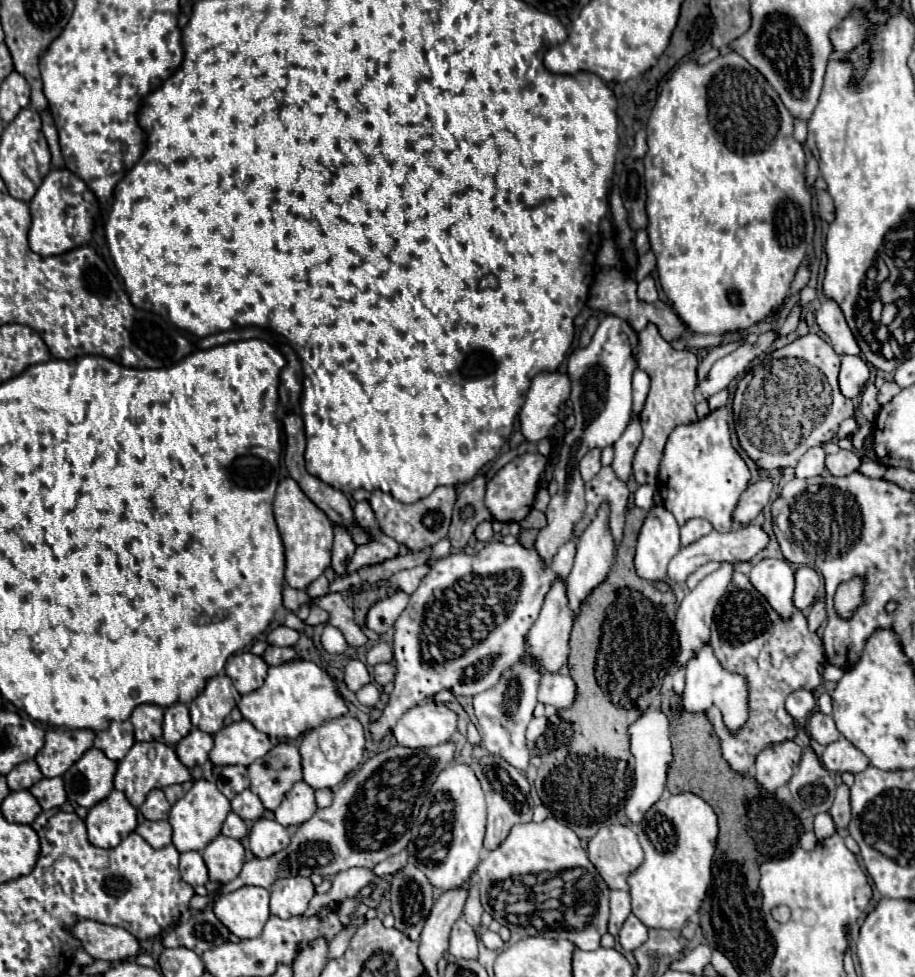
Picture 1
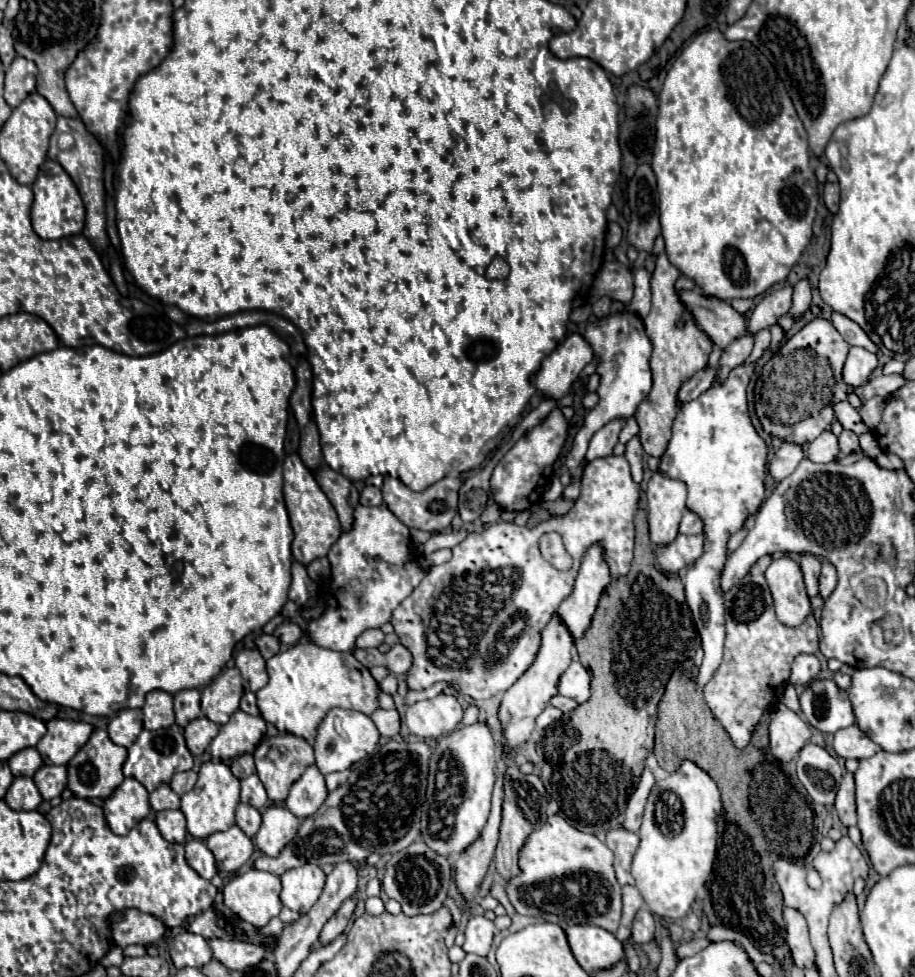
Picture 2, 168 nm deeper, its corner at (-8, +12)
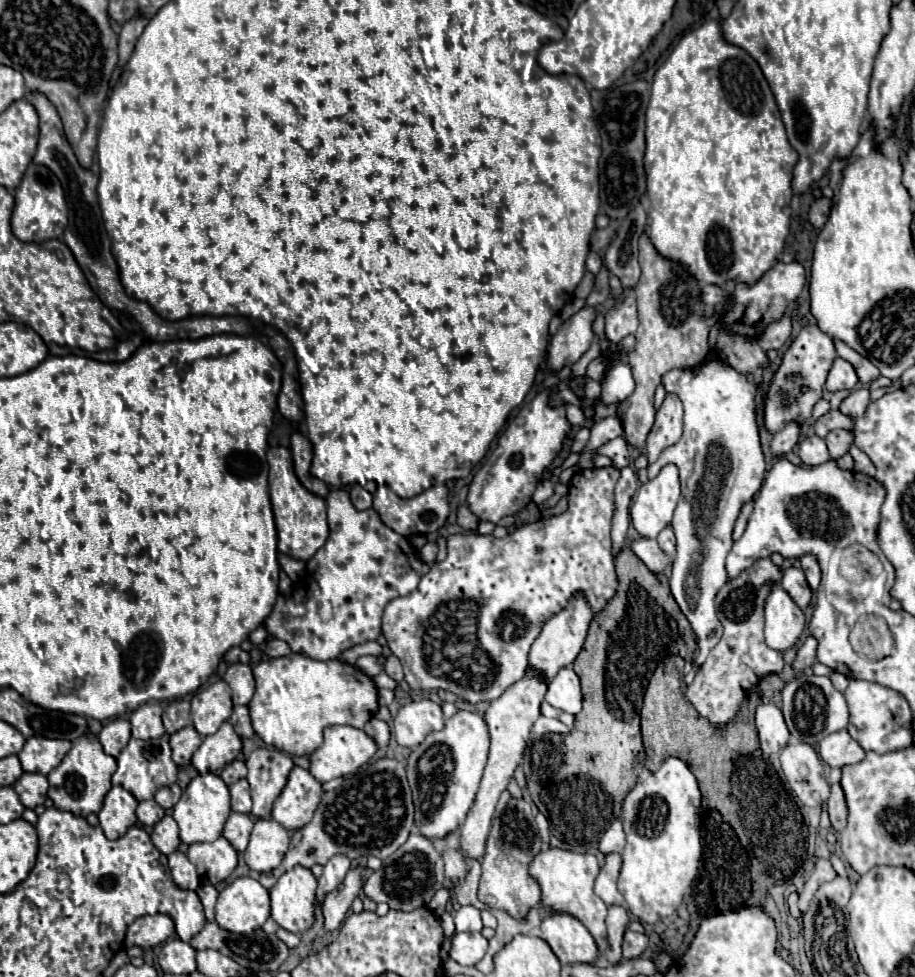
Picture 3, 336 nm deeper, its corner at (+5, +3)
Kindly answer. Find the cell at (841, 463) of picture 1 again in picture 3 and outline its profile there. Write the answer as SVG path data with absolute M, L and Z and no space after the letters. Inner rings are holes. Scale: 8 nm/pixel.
M832 430L828 436L826 436L826 446L830 450L830 456L836 460L840 456L844 456L848 452L848 448L852 446L854 442L854 434L852 430Z

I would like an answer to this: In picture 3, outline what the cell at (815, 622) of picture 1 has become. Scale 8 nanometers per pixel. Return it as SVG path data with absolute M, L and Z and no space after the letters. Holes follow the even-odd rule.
M804 554L800 558L800 564L802 564L802 570L806 574L806 580L808 580L810 588L816 590L818 584L820 584L820 566L818 566L818 560L814 558L814 554Z

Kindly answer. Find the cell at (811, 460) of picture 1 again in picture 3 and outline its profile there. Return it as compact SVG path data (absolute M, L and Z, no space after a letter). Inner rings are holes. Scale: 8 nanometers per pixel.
M808 434L806 438L800 440L798 456L802 458L804 464L810 464L810 466L818 466L818 464L824 464L830 460L830 452L826 450L826 442L816 434Z

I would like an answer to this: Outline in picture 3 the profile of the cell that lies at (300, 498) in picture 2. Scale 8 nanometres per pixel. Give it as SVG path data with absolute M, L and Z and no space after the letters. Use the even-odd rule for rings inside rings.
M274 446L268 450L268 464L270 464L270 500L272 500L272 512L278 532L278 550L286 556L298 558L298 560L310 560L318 548L324 546L328 538L328 522L326 522L326 498L312 494L306 490L292 466L292 454L284 446Z

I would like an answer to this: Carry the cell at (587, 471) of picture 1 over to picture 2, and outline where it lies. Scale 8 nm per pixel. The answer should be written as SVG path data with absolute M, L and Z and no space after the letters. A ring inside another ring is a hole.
M611 421L607 423L605 427L601 427L593 439L589 441L589 449L587 449L587 463L593 461L593 459L599 459L599 457L609 457L615 443L617 443L617 437L619 437L619 431L623 427L623 421Z

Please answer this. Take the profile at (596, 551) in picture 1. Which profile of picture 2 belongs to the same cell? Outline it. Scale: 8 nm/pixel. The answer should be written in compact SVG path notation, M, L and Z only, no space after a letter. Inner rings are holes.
M595 543L587 549L571 595L559 605L557 613L573 633L573 639L579 639L591 623L591 617L597 609L597 601L603 589L611 583L611 573L607 569L607 559L603 545Z

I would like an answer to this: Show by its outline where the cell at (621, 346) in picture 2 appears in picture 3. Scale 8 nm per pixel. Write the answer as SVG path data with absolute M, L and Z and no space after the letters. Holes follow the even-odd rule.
M618 356L610 358L608 372L602 380L602 402L604 404L618 404L634 392L634 378L632 370L618 360Z

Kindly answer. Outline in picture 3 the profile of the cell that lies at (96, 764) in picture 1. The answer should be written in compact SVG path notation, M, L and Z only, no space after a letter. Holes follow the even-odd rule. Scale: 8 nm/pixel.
M86 736L78 738L70 752L64 756L62 764L56 766L50 774L48 774L48 798L52 800L52 804L62 810L62 812L70 812L74 816L88 816L88 814L98 814L102 808L102 800L106 796L106 792L112 788L110 778L116 770L116 760L112 756L108 756L102 750L102 744L98 740L88 740Z

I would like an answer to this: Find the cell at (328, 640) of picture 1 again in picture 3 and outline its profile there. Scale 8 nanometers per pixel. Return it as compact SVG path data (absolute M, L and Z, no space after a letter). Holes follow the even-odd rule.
M330 490L326 500L328 500L330 536L326 544L306 562L304 592L292 594L292 598L296 598L294 600L296 604L290 604L290 596L280 594L274 604L274 610L264 620L268 634L272 634L274 638L282 638L292 652L310 656L314 660L332 660L352 646L376 640L382 634L380 622L384 606L390 600L406 596L412 590L416 590L422 574L428 572L428 564L416 558L416 550L408 542L408 538L398 536L394 530L390 530L378 518L376 510L372 508L356 510L346 490Z

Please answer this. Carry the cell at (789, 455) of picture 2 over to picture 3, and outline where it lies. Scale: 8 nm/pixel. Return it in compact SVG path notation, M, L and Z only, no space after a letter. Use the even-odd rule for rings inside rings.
M790 422L786 424L778 434L774 434L774 440L772 440L772 452L782 458L786 456L788 452L792 452L792 448L798 444L800 440L800 432L802 432L802 426L798 422Z

